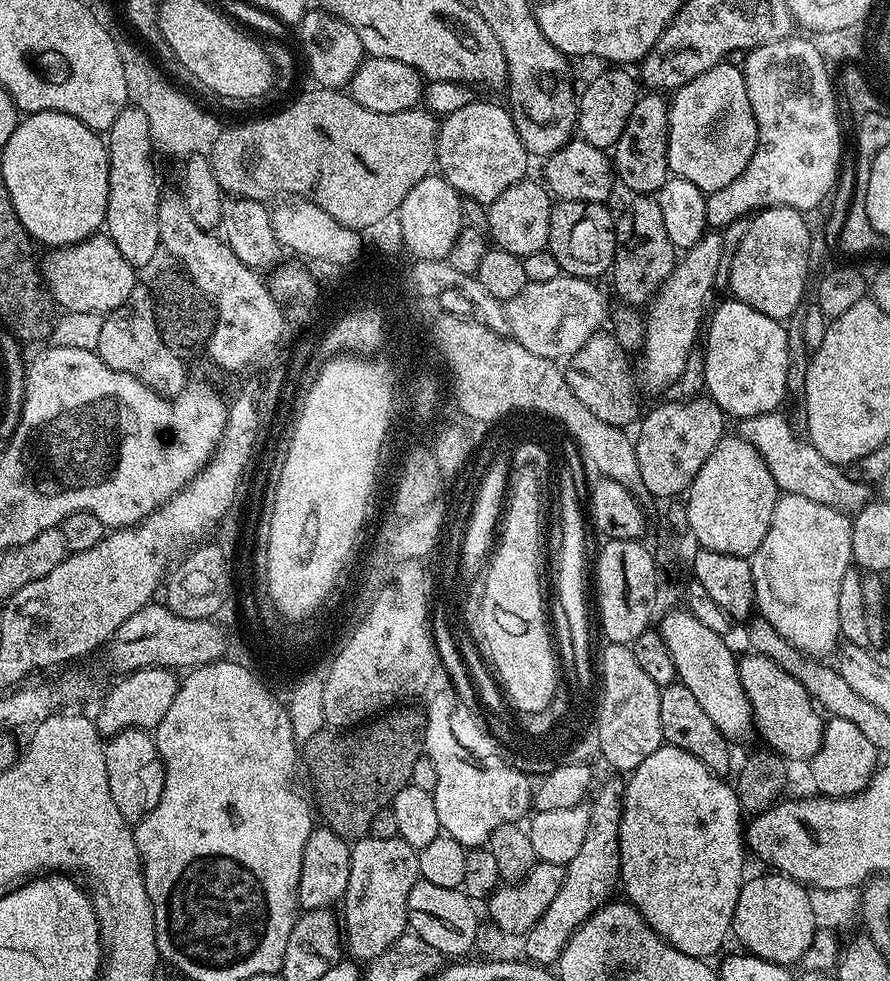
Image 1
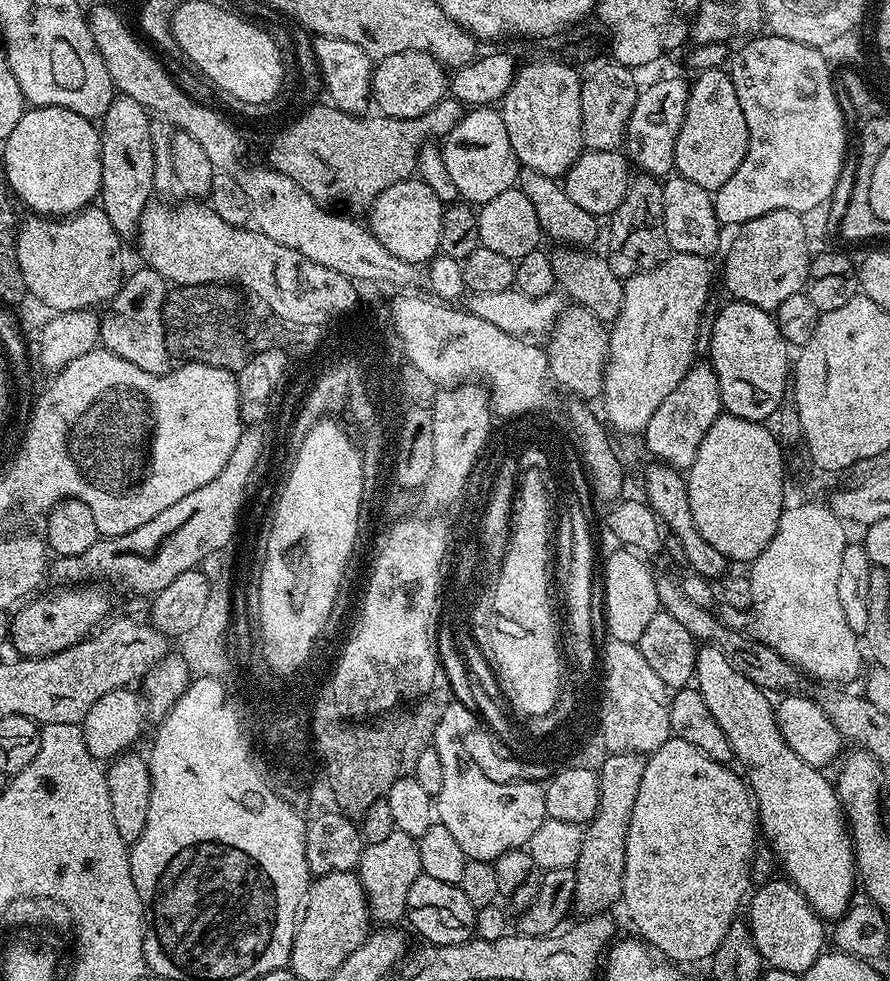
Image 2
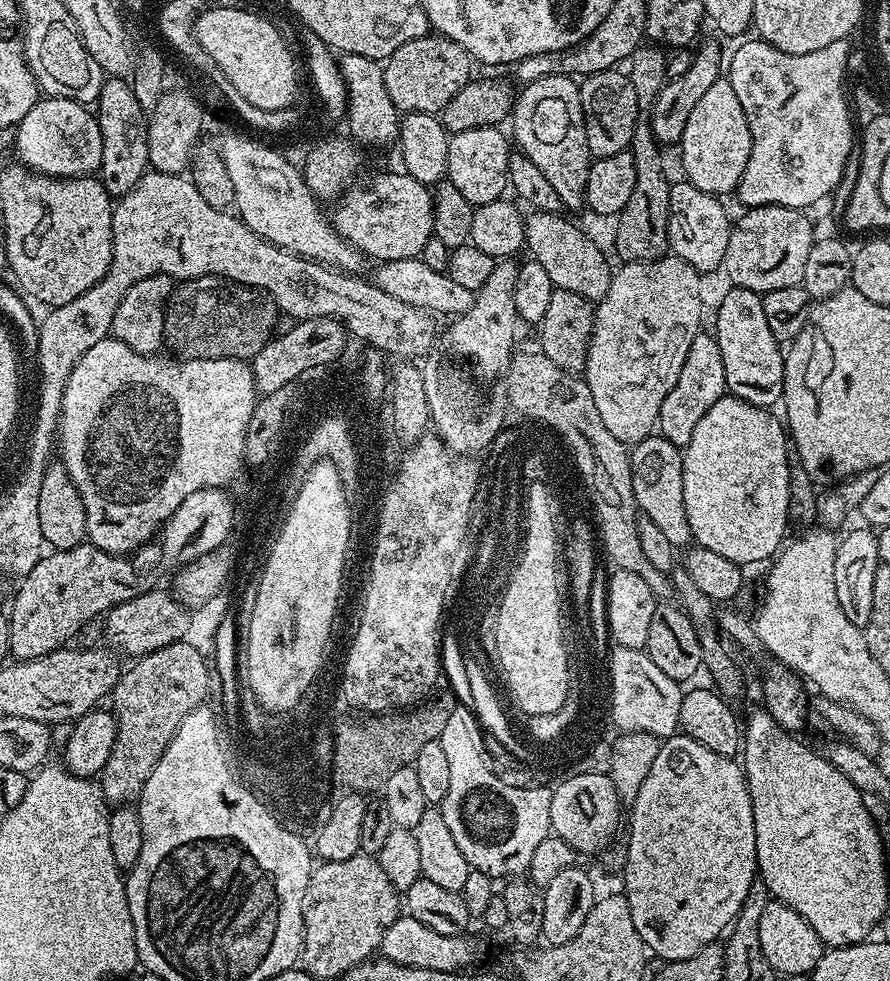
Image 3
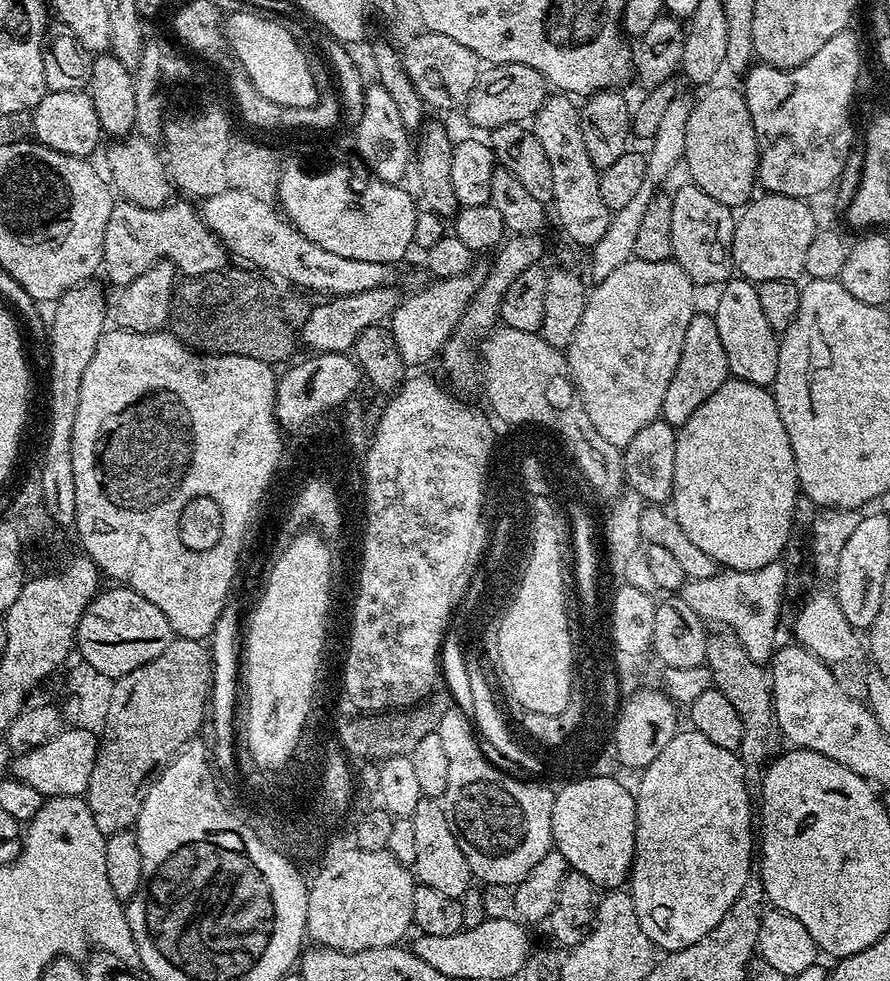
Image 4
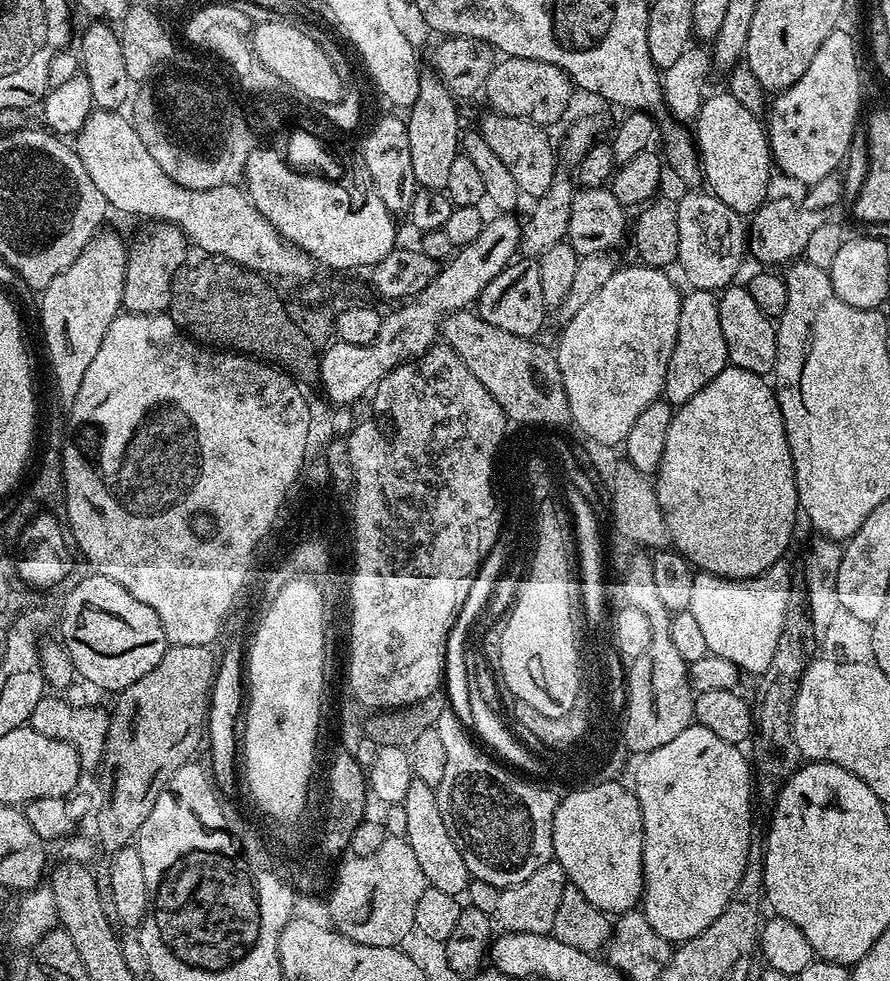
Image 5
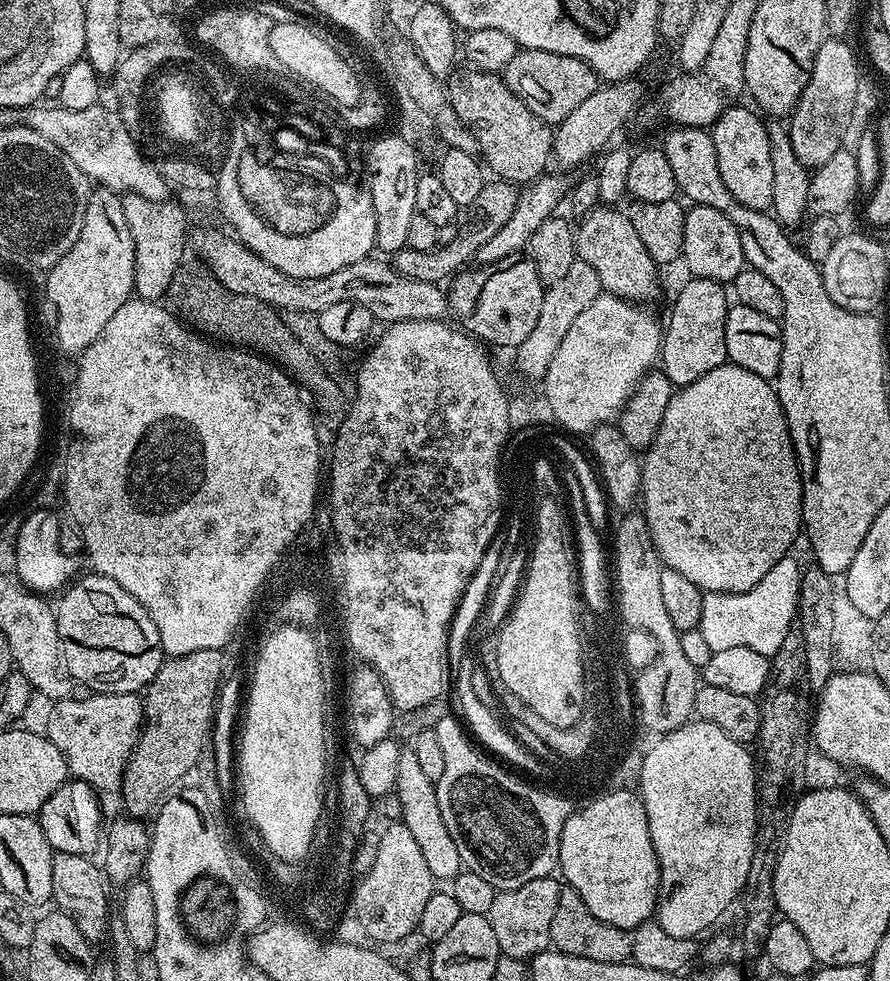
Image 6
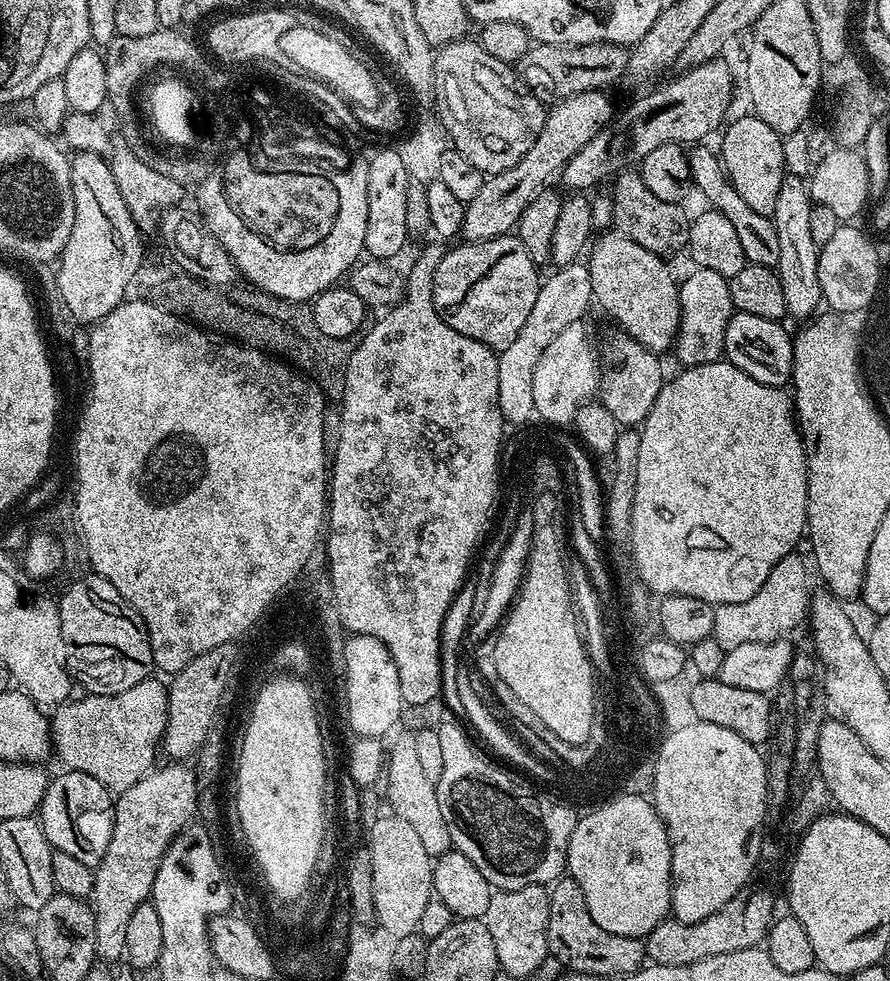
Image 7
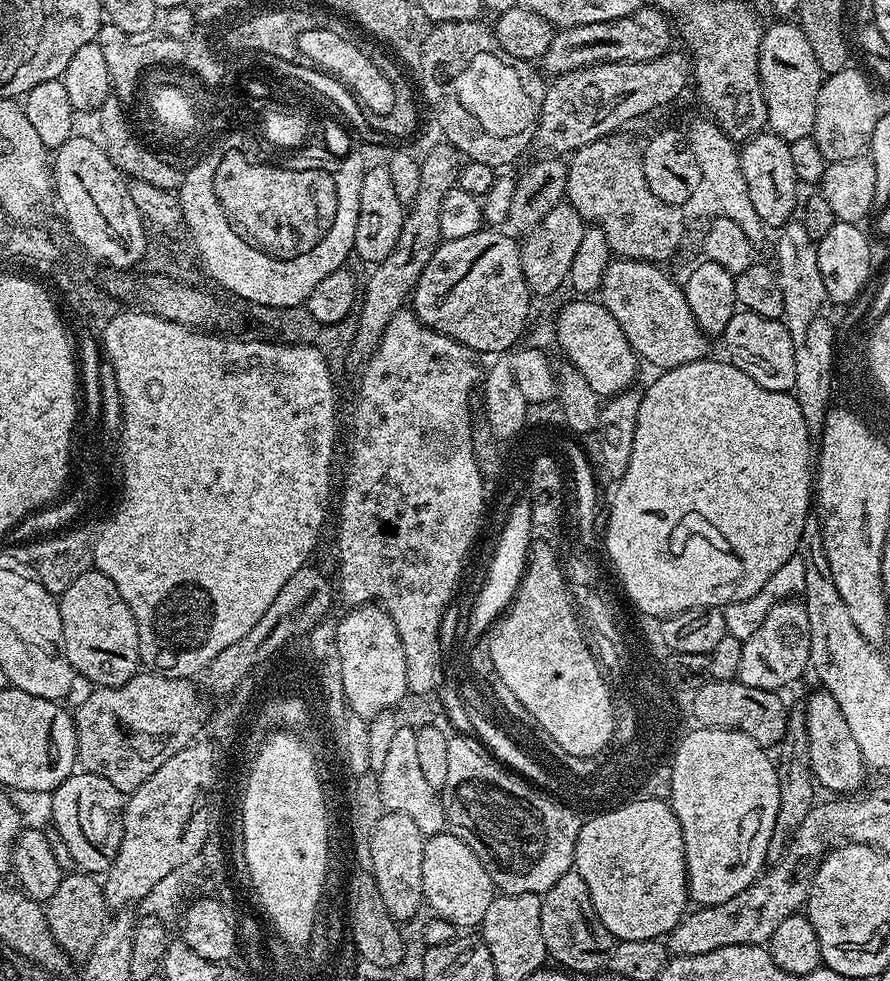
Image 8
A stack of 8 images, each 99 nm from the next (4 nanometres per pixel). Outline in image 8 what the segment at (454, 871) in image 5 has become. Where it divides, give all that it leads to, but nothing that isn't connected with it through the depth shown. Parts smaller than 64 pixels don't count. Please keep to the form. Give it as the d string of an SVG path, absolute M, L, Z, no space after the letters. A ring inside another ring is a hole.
M397 727L390 751L386 757L386 766L379 772L378 779L382 790L382 802L387 811L406 814L418 826L425 838L436 836L445 831L444 802L443 799L438 798L438 792L434 785L426 782L424 760L422 753L418 750L415 728Z

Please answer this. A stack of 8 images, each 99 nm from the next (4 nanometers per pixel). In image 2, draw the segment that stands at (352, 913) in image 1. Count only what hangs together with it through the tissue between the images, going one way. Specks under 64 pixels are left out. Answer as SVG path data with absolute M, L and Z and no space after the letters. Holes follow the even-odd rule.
M394 831L378 845L377 850L363 851L358 875L366 893L371 917L384 926L399 923L407 913L406 899L411 883L421 874L419 841L405 832Z

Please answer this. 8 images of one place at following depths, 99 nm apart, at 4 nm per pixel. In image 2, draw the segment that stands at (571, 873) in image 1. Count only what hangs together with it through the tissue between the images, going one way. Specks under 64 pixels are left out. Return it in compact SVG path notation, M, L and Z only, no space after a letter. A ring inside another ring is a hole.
M614 752L607 758L603 766L598 770L600 777L600 793L598 794L598 806L600 809L594 814L594 818L589 820L584 828L584 841L582 842L582 850L578 854L578 862L576 863L576 885L574 886L574 912L577 917L583 918L585 916L601 915L612 904L619 903L619 900L623 897L624 890L624 875L626 874L626 834L630 830L630 818L634 814L634 802L638 802L638 786L642 786L642 774L644 773L644 761L645 757L639 752Z

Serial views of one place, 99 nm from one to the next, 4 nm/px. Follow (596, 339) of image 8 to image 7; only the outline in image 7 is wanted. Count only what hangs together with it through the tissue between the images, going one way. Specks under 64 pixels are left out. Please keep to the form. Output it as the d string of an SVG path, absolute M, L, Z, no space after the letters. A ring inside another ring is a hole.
M623 330L616 333L602 344L602 371L598 400L604 404L620 426L640 426L650 414L650 406L654 406L654 398L662 390L666 382L664 368L660 365L661 357L642 346L635 338Z

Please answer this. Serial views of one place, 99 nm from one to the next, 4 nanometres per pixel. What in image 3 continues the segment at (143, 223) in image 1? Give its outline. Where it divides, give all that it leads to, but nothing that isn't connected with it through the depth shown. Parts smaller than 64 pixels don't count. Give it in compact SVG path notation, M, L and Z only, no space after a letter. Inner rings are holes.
M124 78L105 79L99 98L94 101L94 112L102 130L102 162L98 176L104 179L104 188L112 198L119 198L126 195L149 171L148 121L134 96L131 83Z

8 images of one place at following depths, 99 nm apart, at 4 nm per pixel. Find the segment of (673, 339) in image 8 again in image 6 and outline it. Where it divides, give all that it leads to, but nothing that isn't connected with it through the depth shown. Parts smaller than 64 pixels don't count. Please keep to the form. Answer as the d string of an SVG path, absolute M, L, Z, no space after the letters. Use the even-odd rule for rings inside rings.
M597 206L582 217L574 228L576 254L578 259L594 268L603 291L624 300L648 302L644 300L656 292L658 265L646 254L646 246L642 246L642 238L638 238L638 230L634 230L631 215L624 213L623 216L619 210L616 206Z

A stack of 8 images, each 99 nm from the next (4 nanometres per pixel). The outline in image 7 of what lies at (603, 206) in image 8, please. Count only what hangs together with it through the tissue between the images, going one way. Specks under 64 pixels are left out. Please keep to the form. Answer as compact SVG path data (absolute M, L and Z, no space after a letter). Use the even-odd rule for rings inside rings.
M621 171L615 180L616 185L610 188L610 195L615 200L612 220L615 231L638 242L638 246L646 246L646 250L665 258L671 257L671 252L683 253L688 246L690 223L690 216L683 212L683 207L680 204L662 202L662 198L650 194L639 171Z

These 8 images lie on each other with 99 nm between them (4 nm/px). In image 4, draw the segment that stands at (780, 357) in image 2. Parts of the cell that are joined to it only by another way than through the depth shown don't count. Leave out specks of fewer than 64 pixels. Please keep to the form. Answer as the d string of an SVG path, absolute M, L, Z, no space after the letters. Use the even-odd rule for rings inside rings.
M729 278L724 281L719 292L714 315L718 338L722 338L722 350L726 350L729 373L737 380L754 382L758 386L768 388L778 374L780 342L777 332L762 314L756 284L743 278Z

